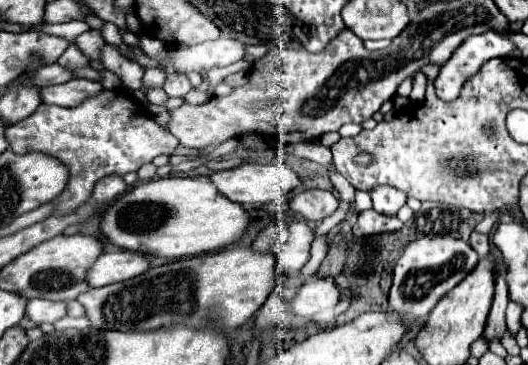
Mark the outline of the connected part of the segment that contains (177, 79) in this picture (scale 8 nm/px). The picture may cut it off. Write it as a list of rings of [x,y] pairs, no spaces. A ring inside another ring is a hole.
[[[180,72],[168,74],[166,82],[164,82],[164,90],[168,96],[186,96],[192,90],[192,84],[188,82],[188,78]]]

